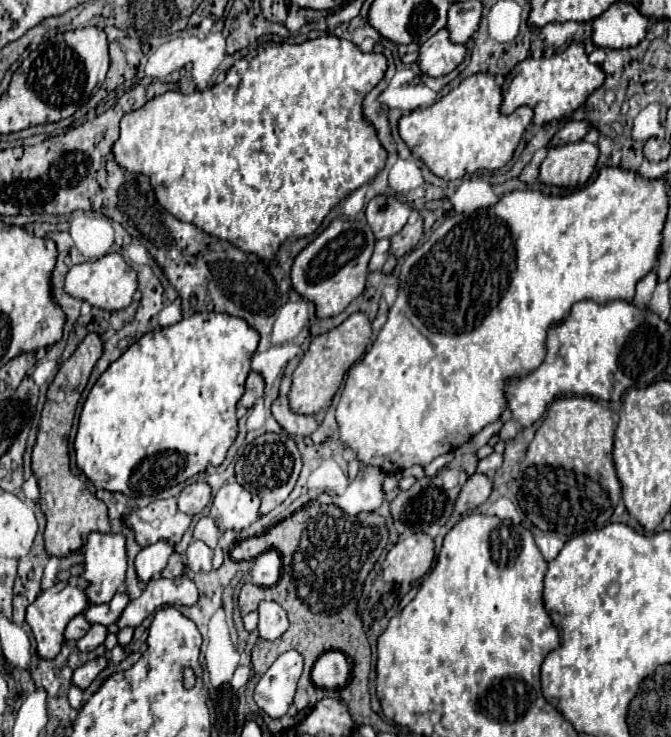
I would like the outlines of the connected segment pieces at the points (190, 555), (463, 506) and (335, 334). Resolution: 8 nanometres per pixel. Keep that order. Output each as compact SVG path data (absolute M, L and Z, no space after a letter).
M192 541L186 551L186 565L192 571L210 571L212 569L212 549L206 543Z
M474 473L460 489L460 495L456 497L454 515L464 515L466 511L474 511L476 507L480 507L490 497L490 491L492 481L482 473Z
M360 311L352 313L336 329L314 337L310 343L310 349L304 353L302 361L298 363L298 367L292 373L292 389L288 393L290 409L300 415L314 415L320 409L324 409L326 405L330 405L334 393L342 385L346 371L364 355L366 347L370 345L370 337L372 337L370 321Z

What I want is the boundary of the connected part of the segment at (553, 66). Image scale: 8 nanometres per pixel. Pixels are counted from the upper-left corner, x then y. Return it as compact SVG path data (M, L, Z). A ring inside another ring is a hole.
M576 41L570 43L570 47L566 47L562 53L554 53L550 59L526 59L518 63L514 71L516 73L512 73L504 85L500 111L510 115L520 105L530 105L534 111L532 125L544 125L568 117L588 99L594 89L600 87L600 83L604 83L602 67L592 65L584 53L584 45Z

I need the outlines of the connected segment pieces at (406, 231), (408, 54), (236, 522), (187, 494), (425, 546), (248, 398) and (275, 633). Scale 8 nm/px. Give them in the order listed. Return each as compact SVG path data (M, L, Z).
M418 219L414 225L404 225L404 229L390 239L390 251L396 259L400 259L406 253L410 253L420 239L422 239L422 219Z
M416 43L400 45L400 47L398 47L398 55L400 55L400 61L402 61L404 65L414 63L414 61L418 61L418 45L416 45Z
M226 483L220 487L212 501L210 517L216 521L220 531L232 529L240 533L260 517L258 507L260 499L256 495L252 495L238 483Z
M196 481L196 483L190 483L182 489L180 497L178 497L178 509L186 515L196 515L200 513L210 501L210 487L208 483L204 481Z
M408 535L400 543L396 543L384 563L382 563L382 579L388 583L412 583L424 577L434 559L434 541L424 535Z
M250 373L246 379L246 391L238 401L238 407L250 409L256 403L256 399L262 397L262 391L264 391L264 379L258 373Z
M262 601L258 607L260 621L258 631L262 639L278 639L288 629L288 617L286 611L276 601Z

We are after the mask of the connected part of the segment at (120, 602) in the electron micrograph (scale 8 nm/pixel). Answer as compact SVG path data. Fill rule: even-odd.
M116 593L108 605L106 603L100 605L90 604L84 613L84 617L88 619L90 625L100 623L104 627L110 627L122 615L122 611L128 605L128 601L130 599L128 599L126 593Z

